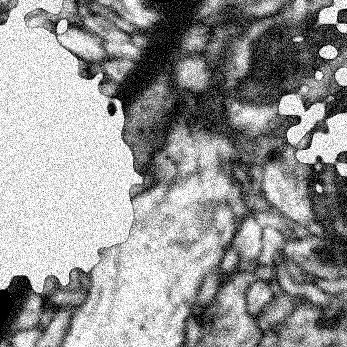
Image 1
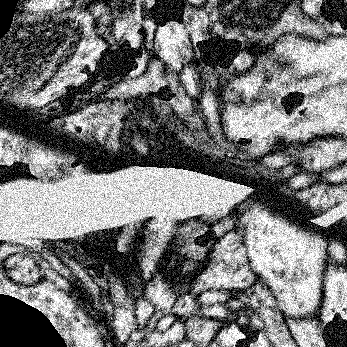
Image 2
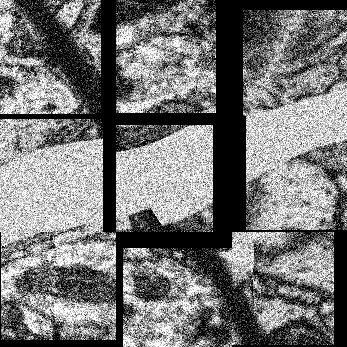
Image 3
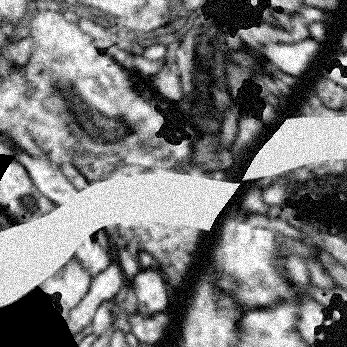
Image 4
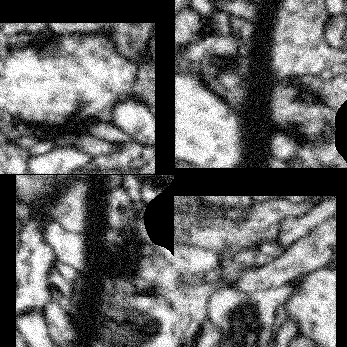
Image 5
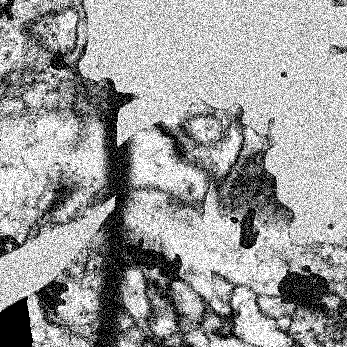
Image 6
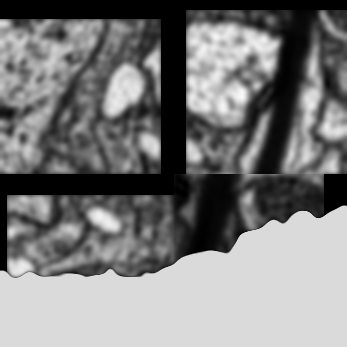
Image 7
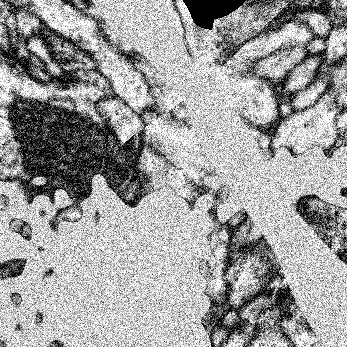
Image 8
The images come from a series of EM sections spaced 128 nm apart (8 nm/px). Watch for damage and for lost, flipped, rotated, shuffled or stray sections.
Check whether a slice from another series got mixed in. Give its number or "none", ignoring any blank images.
7

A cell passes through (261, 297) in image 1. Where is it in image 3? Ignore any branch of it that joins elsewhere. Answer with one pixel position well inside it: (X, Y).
(67, 17)

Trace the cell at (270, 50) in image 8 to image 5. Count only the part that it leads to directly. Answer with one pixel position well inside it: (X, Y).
(51, 168)

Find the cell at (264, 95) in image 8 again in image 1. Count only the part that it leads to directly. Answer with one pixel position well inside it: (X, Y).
(82, 45)

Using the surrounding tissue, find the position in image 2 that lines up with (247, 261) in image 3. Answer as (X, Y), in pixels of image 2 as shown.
(264, 217)

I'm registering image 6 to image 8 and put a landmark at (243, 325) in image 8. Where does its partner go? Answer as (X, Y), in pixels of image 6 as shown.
(74, 36)

